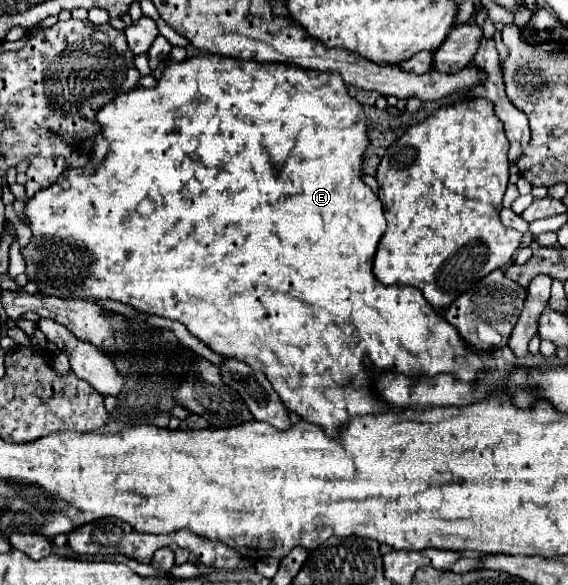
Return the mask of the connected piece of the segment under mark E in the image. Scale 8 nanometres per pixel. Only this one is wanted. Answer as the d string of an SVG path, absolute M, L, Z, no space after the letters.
M197 55L165 67L157 87L139 87L137 91L119 95L101 107L97 121L103 127L101 135L81 145L83 149L91 149L93 163L83 169L67 169L57 183L39 191L25 207L33 237L31 243L21 249L21 255L31 265L25 273L37 283L39 293L63 299L113 299L145 313L181 321L215 353L235 357L255 371L263 371L285 403L285 409L321 427L329 439L341 437L341 427L345 427L351 417L391 411L391 405L377 397L373 387L375 373L391 371L407 377L435 377L449 373L461 381L477 381L477 377L487 371L479 355L475 355L461 335L457 335L457 327L445 323L445 317L423 299L417 287L387 287L373 275L373 255L381 235L385 233L385 217L379 197L361 179L363 155L369 147L367 119L359 101L347 93L341 75L293 67L287 63L257 63L223 55Z

